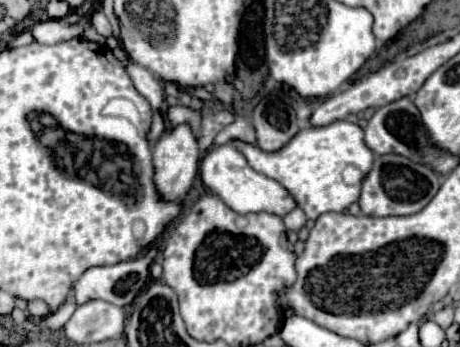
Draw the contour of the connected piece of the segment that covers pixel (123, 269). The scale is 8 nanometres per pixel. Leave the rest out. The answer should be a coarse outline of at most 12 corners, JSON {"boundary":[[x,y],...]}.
{"boundary":[[149,258],[83,272],[77,304],[127,306],[149,282]]}

